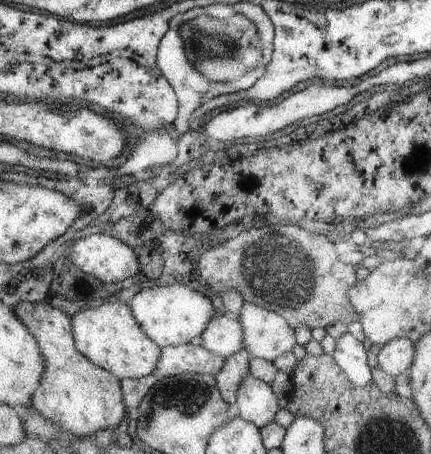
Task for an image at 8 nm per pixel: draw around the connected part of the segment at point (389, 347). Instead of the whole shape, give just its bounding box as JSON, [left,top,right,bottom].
[376,338,414,378]

